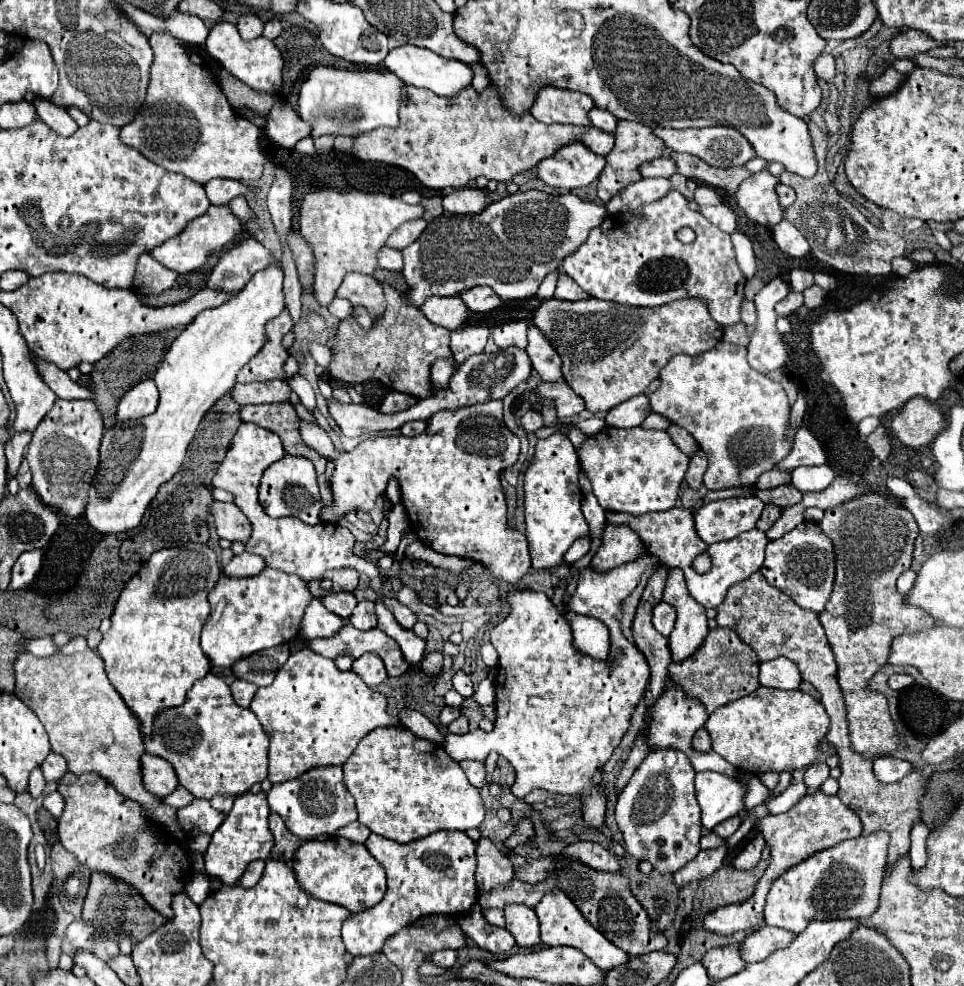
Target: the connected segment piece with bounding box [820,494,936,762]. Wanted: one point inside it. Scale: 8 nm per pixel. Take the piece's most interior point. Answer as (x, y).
(865, 613)

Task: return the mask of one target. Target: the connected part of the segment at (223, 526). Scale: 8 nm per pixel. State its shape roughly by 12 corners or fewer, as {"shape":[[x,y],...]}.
{"shape":[[214,502],[220,538],[248,542],[252,524],[234,502]]}

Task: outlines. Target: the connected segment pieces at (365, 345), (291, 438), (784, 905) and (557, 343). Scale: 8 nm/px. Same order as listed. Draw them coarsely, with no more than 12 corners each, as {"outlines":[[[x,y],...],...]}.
{"outlines":[[[380,284],[386,310],[338,326],[328,376],[428,398],[450,332]],[[292,402],[242,406],[240,418],[276,432],[284,450],[308,458],[318,474],[326,460],[300,440]],[[888,834],[842,840],[788,868],[768,926],[876,910]],[[546,298],[530,324],[602,412],[722,340],[702,300]]]}

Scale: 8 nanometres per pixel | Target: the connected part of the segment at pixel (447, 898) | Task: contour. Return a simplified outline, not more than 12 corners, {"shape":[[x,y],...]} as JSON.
{"shape":[[436,832],[412,844],[370,834],[388,890],[352,914],[352,956],[380,954],[420,916],[474,904],[476,842]]}

